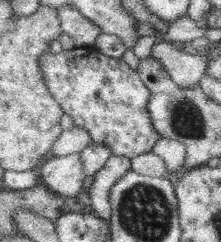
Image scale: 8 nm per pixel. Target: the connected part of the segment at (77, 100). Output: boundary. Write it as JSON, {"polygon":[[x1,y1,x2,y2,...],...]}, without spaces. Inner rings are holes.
{"polygon":[[93,46,74,47,60,52,46,51,41,54,39,67,43,81,52,96,58,101,64,113,68,114,76,126,90,133,91,142,107,146,114,156,133,159,135,156,149,153,160,135,154,130,147,106,150,91,140,80,139,74,121,58,106,56]]}

